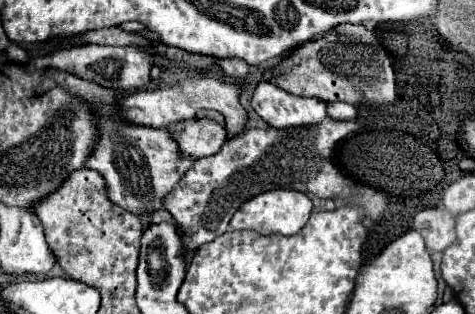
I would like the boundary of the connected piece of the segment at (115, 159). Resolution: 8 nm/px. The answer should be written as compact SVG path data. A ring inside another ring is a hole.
M62 70L50 72L42 80L42 86L38 86L36 90L46 92L56 84L78 94L90 106L94 104L98 124L100 124L100 140L94 148L94 154L86 160L86 168L98 170L106 178L110 200L114 204L118 204L120 208L132 212L134 216L142 218L144 228L148 228L152 224L150 222L152 212L162 210L162 198L166 198L166 194L170 194L170 190L174 190L174 186L182 180L182 174L186 174L186 170L190 170L190 166L194 166L196 158L184 156L180 146L168 136L166 128L156 130L156 128L132 126L132 124L122 122L116 114L116 96L118 94L114 90L106 90L94 82L80 80Z

